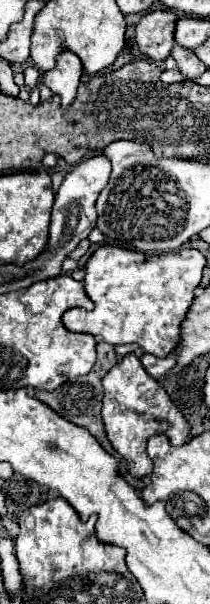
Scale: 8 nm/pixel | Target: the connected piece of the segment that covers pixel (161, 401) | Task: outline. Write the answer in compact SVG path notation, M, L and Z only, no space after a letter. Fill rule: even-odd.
M126 354L106 376L104 376L104 406L102 420L106 434L118 454L128 462L132 476L142 478L151 474L152 461L146 452L146 442L154 434L166 434L172 446L182 446L190 434L190 424L184 414L174 406L166 390L156 378L152 378L138 360L136 354Z

